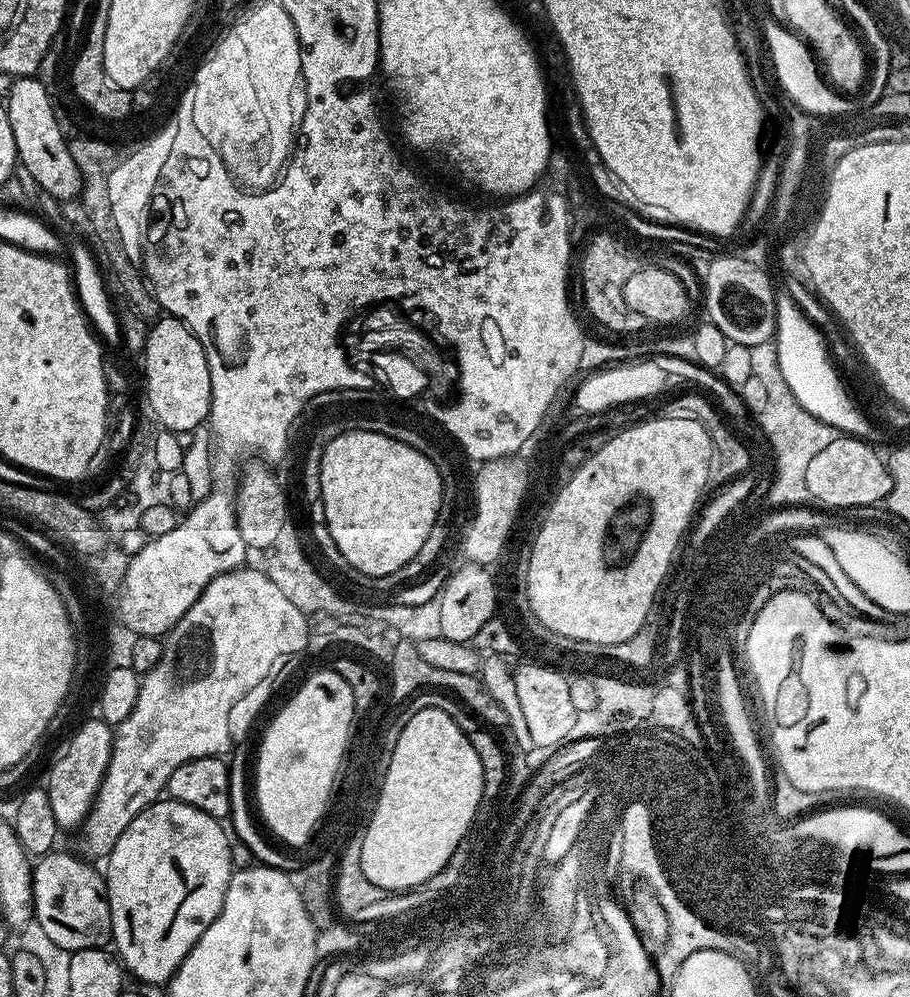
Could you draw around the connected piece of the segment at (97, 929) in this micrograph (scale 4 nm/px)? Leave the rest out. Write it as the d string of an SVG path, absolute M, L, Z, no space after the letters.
M53 850L35 861L32 870L34 918L55 945L70 953L105 947L112 939L112 919L105 877L101 869L99 872L98 869L91 868L87 859L60 851Z

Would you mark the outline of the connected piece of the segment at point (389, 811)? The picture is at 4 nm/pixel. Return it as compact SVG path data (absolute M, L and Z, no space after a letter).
M417 707L415 711L413 716L405 719L394 754L390 754L390 766L386 770L388 784L384 787L380 811L372 812L372 817L366 821L365 840L358 856L362 874L372 886L388 894L415 889L439 877L451 862L456 847L463 842L464 835L467 832L469 835L477 819L476 811L485 799L482 794L482 762L478 762L478 750L470 746L470 738L463 727L441 708Z

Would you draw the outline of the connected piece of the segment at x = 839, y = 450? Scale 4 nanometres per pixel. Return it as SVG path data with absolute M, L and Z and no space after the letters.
M841 435L838 439L829 439L826 450L818 450L810 466L806 466L807 495L837 510L887 501L892 489L892 475L888 472L885 457L880 457L875 452L877 449L866 440L849 435Z

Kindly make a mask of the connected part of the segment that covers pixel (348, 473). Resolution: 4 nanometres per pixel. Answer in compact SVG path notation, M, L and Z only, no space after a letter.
M344 430L324 446L318 494L330 537L352 567L364 575L393 574L422 549L431 527L441 519L443 482L433 457L384 433Z

